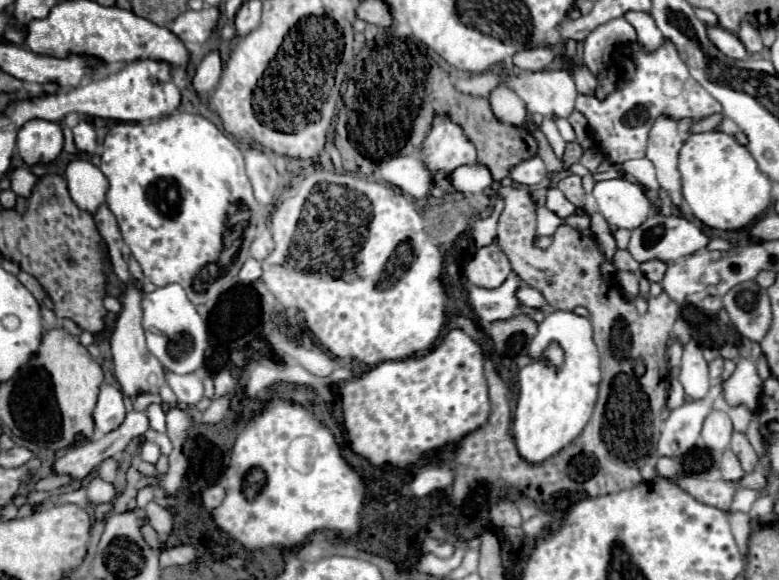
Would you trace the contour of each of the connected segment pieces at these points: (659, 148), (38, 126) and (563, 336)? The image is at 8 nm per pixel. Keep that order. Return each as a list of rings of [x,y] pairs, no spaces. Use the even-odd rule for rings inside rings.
[[[659,117],[649,131],[647,159],[655,165],[659,187],[667,193],[675,207],[683,211],[681,195],[681,175],[677,169],[677,155],[681,151],[683,137],[677,131],[677,121],[669,117]]]
[[[33,119],[27,121],[17,135],[17,149],[27,167],[51,163],[63,149],[63,133],[57,123]]]
[[[571,311],[547,313],[529,345],[529,353],[533,361],[519,371],[519,399],[513,415],[513,439],[521,459],[531,465],[539,465],[577,439],[585,429],[597,401],[601,371],[591,323]],[[551,341],[561,343],[565,351],[565,363],[561,369],[553,369],[537,361],[541,351]]]

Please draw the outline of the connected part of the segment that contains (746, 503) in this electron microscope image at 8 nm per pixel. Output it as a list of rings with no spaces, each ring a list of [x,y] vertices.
[[[743,489],[743,491],[747,491],[747,493],[737,493],[735,495],[735,501],[733,501],[733,509],[735,511],[747,511],[747,509],[751,509],[751,503],[761,493],[761,489]]]

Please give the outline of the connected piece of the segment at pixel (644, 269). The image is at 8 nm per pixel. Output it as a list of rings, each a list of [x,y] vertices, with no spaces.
[[[645,261],[645,263],[641,263],[641,273],[649,281],[657,281],[657,283],[663,279],[665,269],[667,269],[667,265],[663,261]]]

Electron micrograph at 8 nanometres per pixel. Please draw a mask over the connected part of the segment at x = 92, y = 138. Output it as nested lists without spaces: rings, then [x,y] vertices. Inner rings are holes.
[[[81,121],[81,123],[77,123],[77,125],[73,127],[73,137],[75,137],[75,147],[77,147],[77,151],[89,153],[89,155],[95,153],[97,135],[95,135],[93,127],[91,127],[87,121]]]

